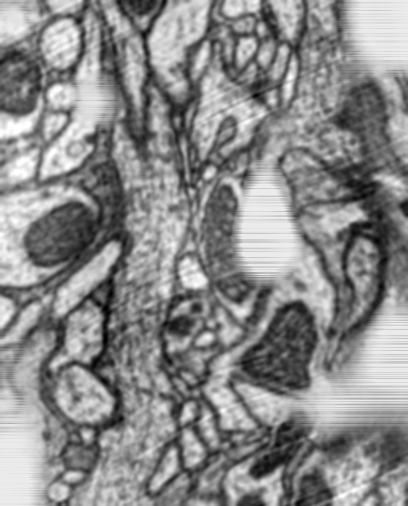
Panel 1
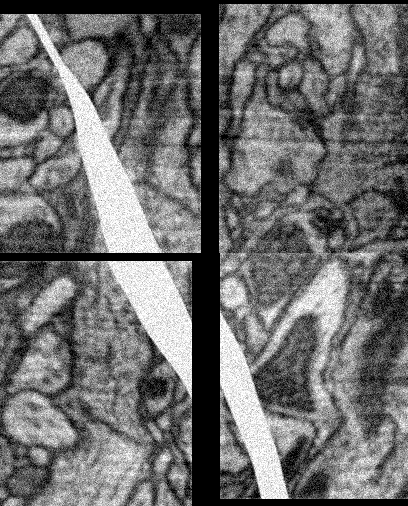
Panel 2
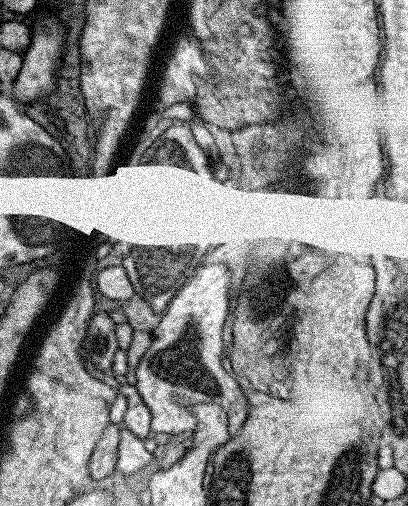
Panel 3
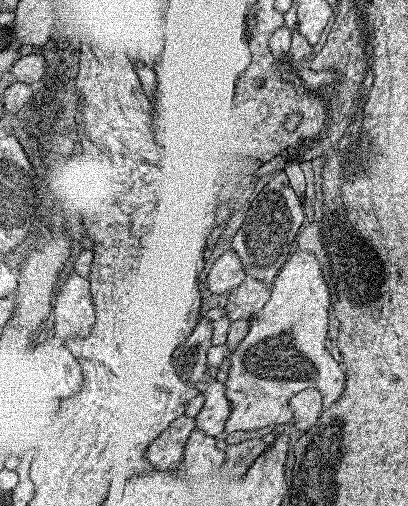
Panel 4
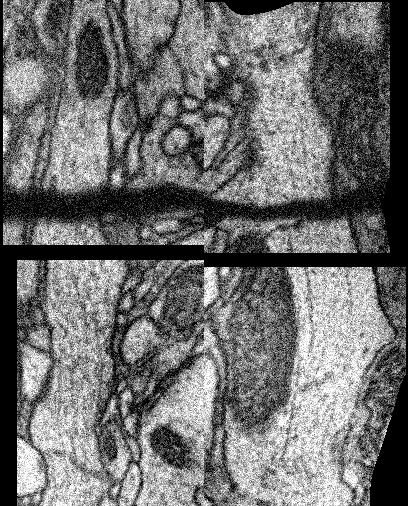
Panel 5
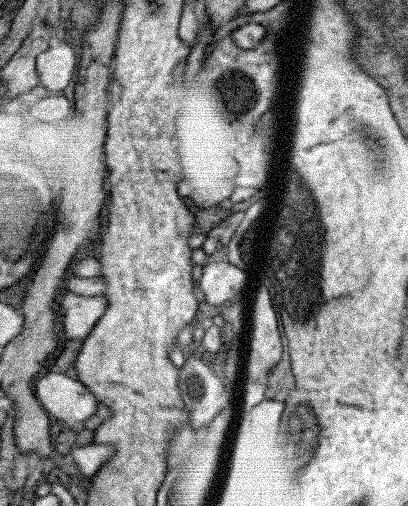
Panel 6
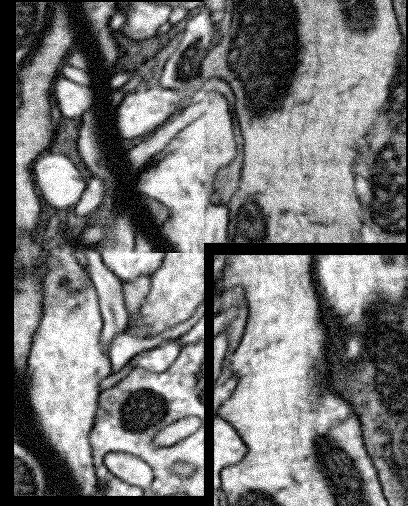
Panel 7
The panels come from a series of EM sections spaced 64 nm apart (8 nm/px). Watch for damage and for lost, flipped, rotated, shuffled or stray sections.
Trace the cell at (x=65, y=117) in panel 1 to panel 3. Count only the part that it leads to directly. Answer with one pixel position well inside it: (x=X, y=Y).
(x=6, y=65)

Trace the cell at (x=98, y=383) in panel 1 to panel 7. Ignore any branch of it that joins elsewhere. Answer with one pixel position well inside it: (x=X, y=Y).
(x=64, y=186)

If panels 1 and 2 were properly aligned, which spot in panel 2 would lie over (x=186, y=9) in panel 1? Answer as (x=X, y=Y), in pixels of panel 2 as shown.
(x=239, y=27)

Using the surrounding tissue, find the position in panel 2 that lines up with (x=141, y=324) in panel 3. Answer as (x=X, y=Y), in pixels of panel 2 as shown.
(x=252, y=335)

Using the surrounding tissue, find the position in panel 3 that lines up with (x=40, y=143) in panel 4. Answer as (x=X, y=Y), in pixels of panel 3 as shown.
(x=53, y=121)

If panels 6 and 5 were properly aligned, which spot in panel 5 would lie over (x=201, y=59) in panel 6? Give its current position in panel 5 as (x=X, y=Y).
(x=125, y=162)

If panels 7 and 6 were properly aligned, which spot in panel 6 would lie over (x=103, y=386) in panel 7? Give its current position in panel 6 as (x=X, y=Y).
(x=185, y=72)

